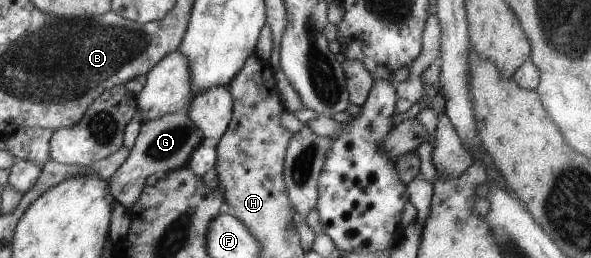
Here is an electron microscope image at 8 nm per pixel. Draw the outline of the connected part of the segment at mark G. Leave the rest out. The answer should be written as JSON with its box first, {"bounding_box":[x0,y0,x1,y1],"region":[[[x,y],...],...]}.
{"bounding_box":[107,111,202,210],"region":[[[185,111],[167,113],[159,118],[144,121],[126,161],[108,176],[107,187],[111,198],[129,210],[139,198],[143,186],[146,185],[145,180],[150,174],[162,175],[185,165],[193,148],[201,143],[202,139],[200,130]]]}

